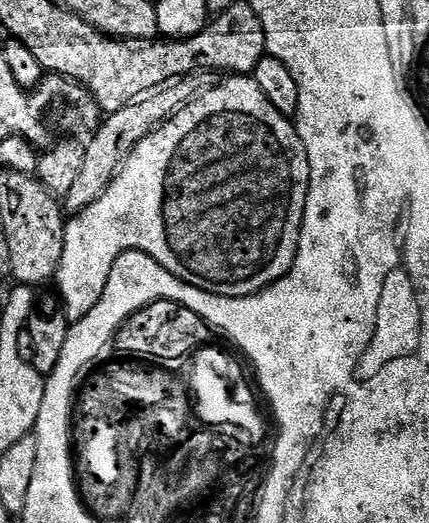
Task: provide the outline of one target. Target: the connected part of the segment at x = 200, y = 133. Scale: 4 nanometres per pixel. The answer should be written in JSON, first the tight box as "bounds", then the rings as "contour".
{"bounds":[55,76,309,323],"contour":[[[229,76],[218,81],[216,86],[209,87],[200,98],[196,98],[189,106],[184,106],[170,122],[164,122],[155,132],[147,135],[137,145],[135,152],[131,152],[128,160],[121,165],[121,170],[115,176],[115,180],[91,204],[80,214],[74,214],[65,223],[65,243],[63,244],[63,256],[57,269],[55,286],[61,289],[61,298],[65,301],[64,317],[70,323],[83,320],[95,304],[99,304],[99,296],[103,296],[103,288],[107,288],[107,280],[111,276],[111,268],[115,260],[128,250],[138,250],[147,256],[151,256],[171,276],[199,288],[203,292],[211,292],[215,296],[227,296],[228,298],[242,298],[257,294],[260,290],[266,290],[271,284],[284,278],[285,273],[293,267],[293,261],[297,255],[297,245],[301,239],[301,222],[305,218],[305,205],[307,204],[307,192],[309,191],[309,161],[307,160],[307,148],[303,148],[303,140],[299,136],[296,125],[283,112],[279,112],[274,104],[263,94],[263,90],[253,76]]]}

